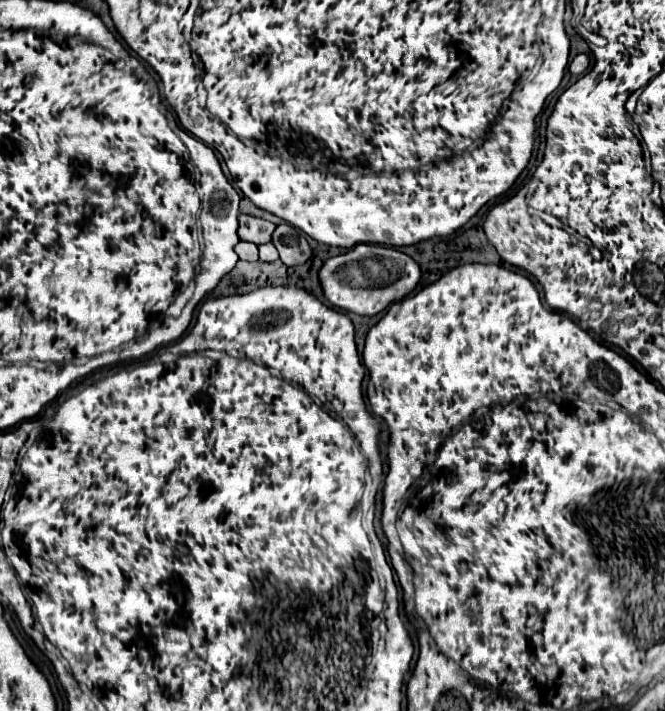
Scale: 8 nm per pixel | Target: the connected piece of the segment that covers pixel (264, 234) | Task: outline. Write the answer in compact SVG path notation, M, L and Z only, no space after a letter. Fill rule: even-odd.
M245 213L239 215L239 239L241 241L251 241L255 245L261 245L261 243L271 241L273 231L275 231L275 225L265 219L257 219Z

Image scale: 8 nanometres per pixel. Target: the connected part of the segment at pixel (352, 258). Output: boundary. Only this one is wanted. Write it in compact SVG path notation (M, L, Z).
M355 245L351 251L327 259L319 269L323 295L333 307L369 317L407 297L417 287L419 277L419 265L409 255L383 245Z

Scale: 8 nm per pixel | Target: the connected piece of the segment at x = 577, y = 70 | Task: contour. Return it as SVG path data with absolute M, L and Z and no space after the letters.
M585 53L577 55L577 57L569 63L569 73L575 75L575 77L583 75L587 69L589 69L589 55L585 55Z

